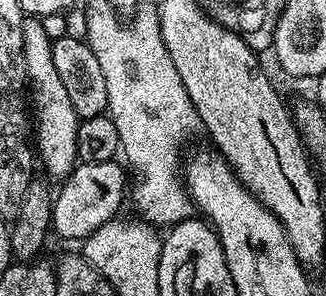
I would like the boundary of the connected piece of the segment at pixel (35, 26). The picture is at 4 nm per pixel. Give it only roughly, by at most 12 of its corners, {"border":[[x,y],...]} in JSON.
{"border":[[40,18],[23,21],[35,151],[64,180],[78,162],[75,109]]}

